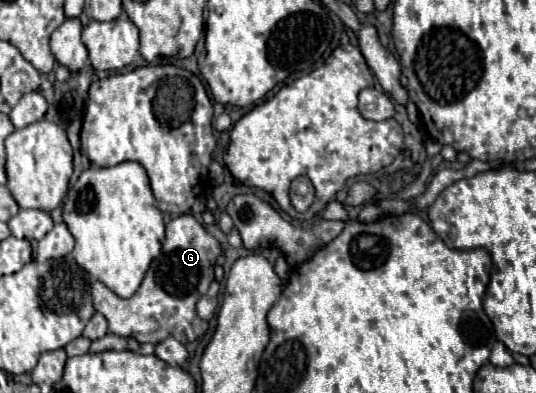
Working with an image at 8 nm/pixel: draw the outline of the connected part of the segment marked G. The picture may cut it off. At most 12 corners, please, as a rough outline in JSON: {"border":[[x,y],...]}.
{"border":[[192,214],[166,224],[132,298],[92,282],[112,334],[186,344],[220,244]]}

